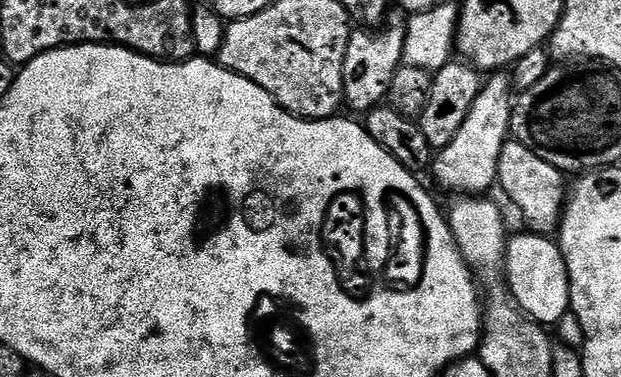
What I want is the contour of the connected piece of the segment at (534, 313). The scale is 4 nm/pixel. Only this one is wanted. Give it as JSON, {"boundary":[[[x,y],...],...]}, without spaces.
{"boundary":[[[528,231],[522,233],[520,237],[512,236],[506,242],[506,281],[511,296],[528,318],[538,321],[544,327],[558,326],[561,315],[568,313],[571,307],[571,281],[567,277],[567,264],[563,252],[550,236],[539,236]]]}

